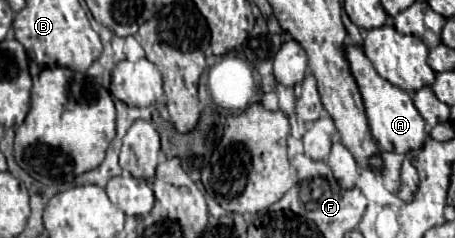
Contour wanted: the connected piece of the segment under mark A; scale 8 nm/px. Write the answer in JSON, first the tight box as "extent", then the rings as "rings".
{"extent":[347,46,427,154],"rings":[[[347,46],[347,60],[351,64],[351,72],[353,78],[359,84],[363,102],[365,102],[365,112],[369,118],[369,126],[373,132],[373,138],[379,144],[381,152],[397,152],[397,154],[407,154],[413,150],[423,148],[425,140],[427,140],[427,130],[425,130],[425,120],[421,118],[419,110],[415,108],[411,96],[389,84],[385,78],[381,78],[377,74],[377,70],[373,68],[373,64],[369,62],[369,58],[363,54],[363,50],[355,48],[355,46]]]}

